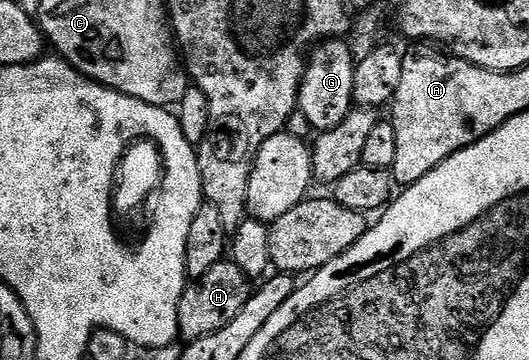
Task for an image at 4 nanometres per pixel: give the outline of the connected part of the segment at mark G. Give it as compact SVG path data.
M344 38L321 40L309 52L304 65L304 76L300 80L296 103L317 133L334 130L334 126L343 122L346 114L350 114L354 107L354 70L357 57L352 56L352 48L348 42Z

